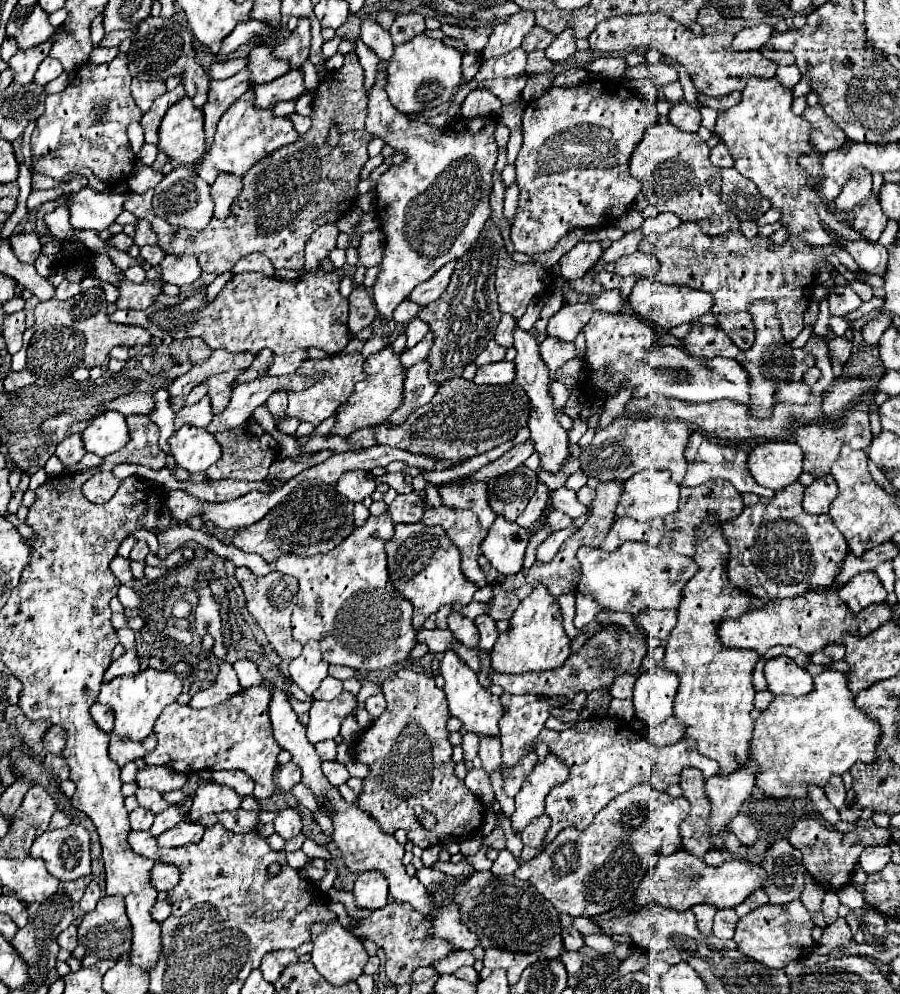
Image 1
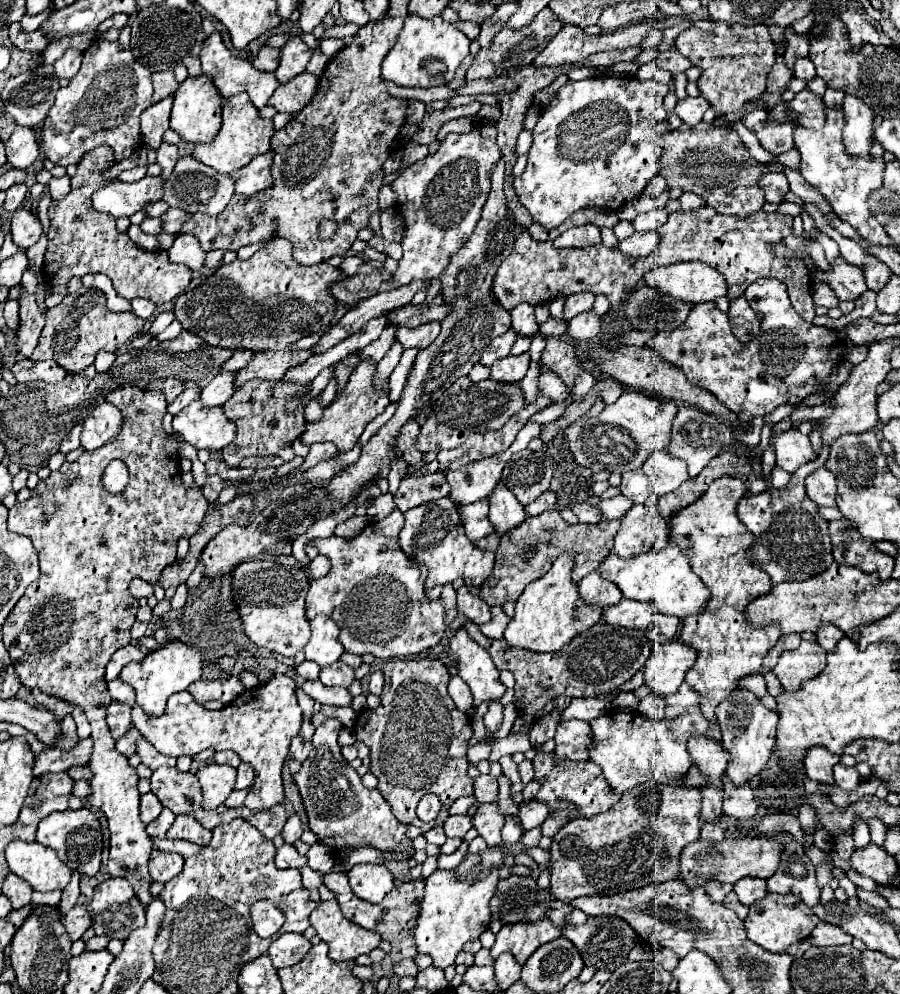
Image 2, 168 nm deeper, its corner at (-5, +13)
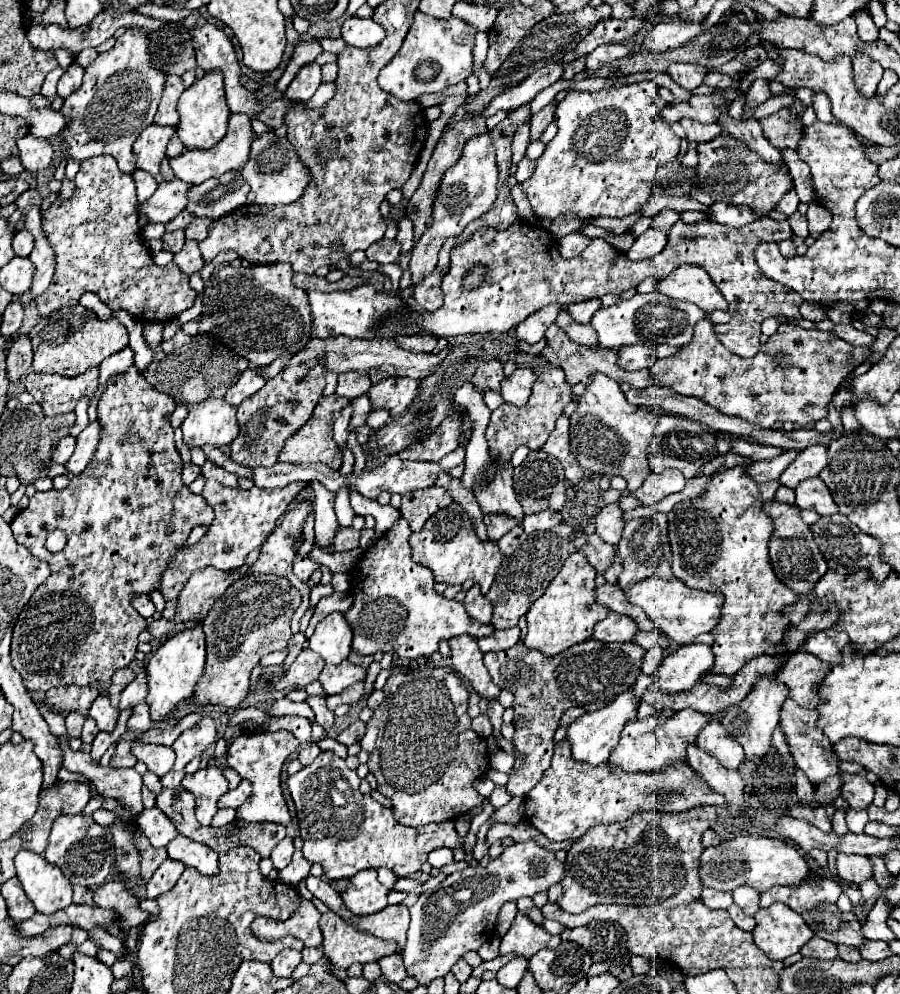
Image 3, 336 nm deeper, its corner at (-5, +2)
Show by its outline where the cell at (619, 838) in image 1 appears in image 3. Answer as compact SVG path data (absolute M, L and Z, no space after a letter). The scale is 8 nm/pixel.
M694 807L680 813L664 811L638 811L624 823L612 823L592 827L580 839L576 839L564 861L562 897L558 905L564 911L580 913L596 903L620 903L620 905L662 905L678 907L700 897L702 883L698 877L698 863L704 851L702 833L716 821L716 807Z

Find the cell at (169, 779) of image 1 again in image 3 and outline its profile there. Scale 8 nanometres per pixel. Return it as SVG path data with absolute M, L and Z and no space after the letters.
M134 743L132 745L132 755L146 763L150 771L154 771L158 777L164 777L174 763L174 751L172 747L162 747L162 745L146 745L146 743Z

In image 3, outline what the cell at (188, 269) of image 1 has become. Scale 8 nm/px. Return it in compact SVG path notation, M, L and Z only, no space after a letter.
M186 241L184 247L174 255L174 263L180 267L184 275L192 275L204 267L204 261L200 257L198 241Z

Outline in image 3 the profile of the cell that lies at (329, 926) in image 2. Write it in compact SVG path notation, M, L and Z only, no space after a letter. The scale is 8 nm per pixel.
M334 911L322 915L320 929L324 935L324 955L334 963L336 969L348 969L352 963L364 965L396 953L396 943L370 937L368 933L346 925Z

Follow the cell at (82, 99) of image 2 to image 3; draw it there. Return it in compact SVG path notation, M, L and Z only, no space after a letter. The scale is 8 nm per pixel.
M126 29L110 51L100 53L86 67L82 87L66 97L62 105L66 125L58 137L64 161L84 161L98 155L112 155L122 173L132 173L136 169L132 143L144 127L152 125L166 79L164 73L154 71L150 65L146 43L144 29Z

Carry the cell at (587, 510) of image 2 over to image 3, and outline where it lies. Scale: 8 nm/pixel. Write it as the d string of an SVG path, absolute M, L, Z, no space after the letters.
M616 503L606 505L600 509L600 513L596 515L596 533L606 541L616 545L620 541L624 529L624 521L622 521L622 511Z

